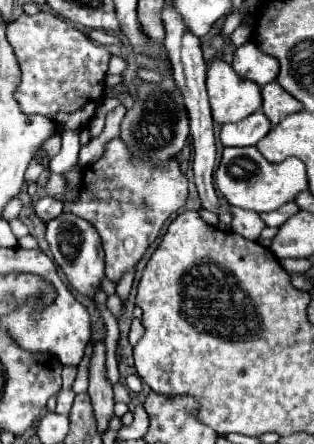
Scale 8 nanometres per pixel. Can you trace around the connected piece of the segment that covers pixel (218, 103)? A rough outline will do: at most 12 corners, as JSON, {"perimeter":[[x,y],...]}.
{"perimeter":[[214,60],[206,72],[212,118],[240,122],[262,108],[260,86]]}

